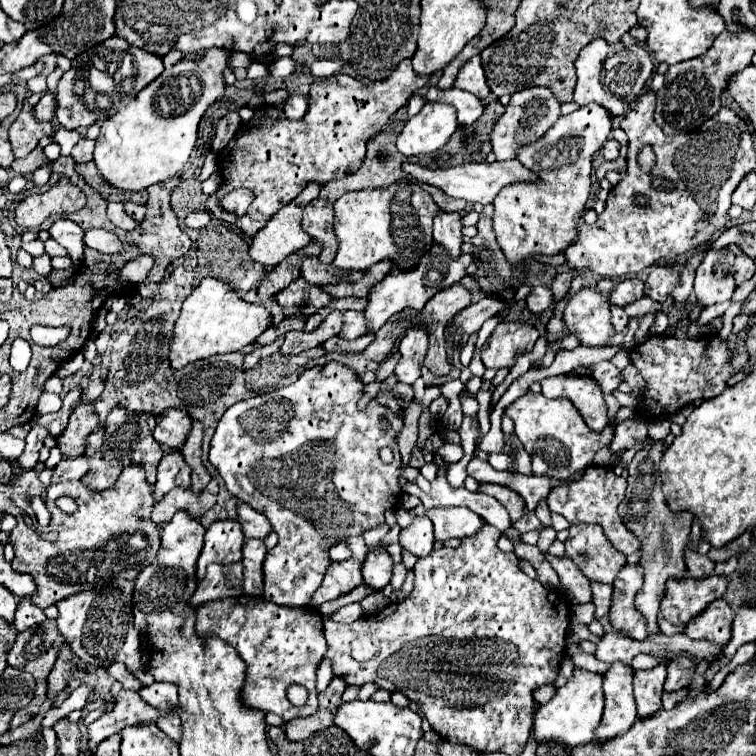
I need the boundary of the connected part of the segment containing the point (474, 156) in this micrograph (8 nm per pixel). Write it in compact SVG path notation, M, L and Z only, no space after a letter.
M496 99L484 107L484 113L476 123L460 125L456 129L452 139L446 143L446 151L452 153L452 159L456 161L456 165L486 161L488 153L492 151L488 133L492 129L494 119L502 113L504 113L504 105Z

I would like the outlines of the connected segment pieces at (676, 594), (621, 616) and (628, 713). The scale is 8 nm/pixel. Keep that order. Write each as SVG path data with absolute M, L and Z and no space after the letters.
M710 575L704 579L670 579L658 615L660 631L664 635L682 633L692 617L702 613L708 603L726 593L726 587L726 575Z
M624 565L614 581L610 623L616 631L626 631L632 639L646 639L648 625L644 623L644 615L636 611L634 599L644 585L644 569L638 565Z
M612 663L610 669L604 673L606 707L602 723L596 729L594 741L604 741L624 735L638 719L632 681L634 681L634 669L626 663Z

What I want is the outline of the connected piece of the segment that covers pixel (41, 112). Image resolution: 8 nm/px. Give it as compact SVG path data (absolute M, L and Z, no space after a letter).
M46 91L46 95L34 107L34 117L38 121L48 121L54 111L56 111L56 93L54 91Z

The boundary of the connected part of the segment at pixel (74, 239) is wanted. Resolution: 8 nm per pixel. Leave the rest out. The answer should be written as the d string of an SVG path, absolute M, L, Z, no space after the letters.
M58 219L52 227L50 227L50 237L56 239L62 247L66 247L72 263L78 267L84 259L84 229L70 221L70 219Z

